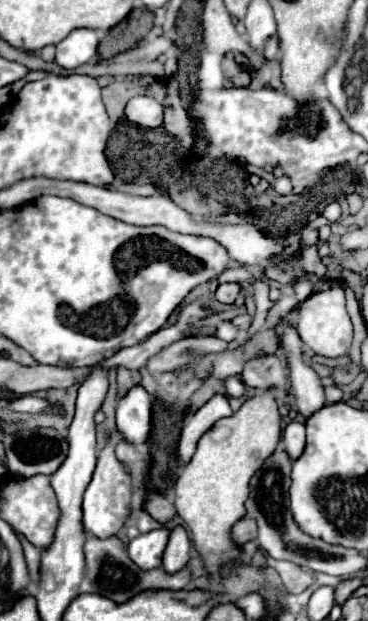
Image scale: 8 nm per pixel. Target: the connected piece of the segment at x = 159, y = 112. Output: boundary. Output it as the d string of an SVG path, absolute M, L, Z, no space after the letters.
M146 95L132 97L124 109L124 117L140 127L160 127L162 115L164 115L164 107L156 99Z

